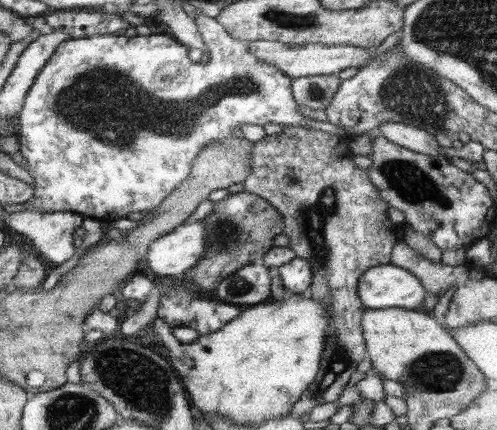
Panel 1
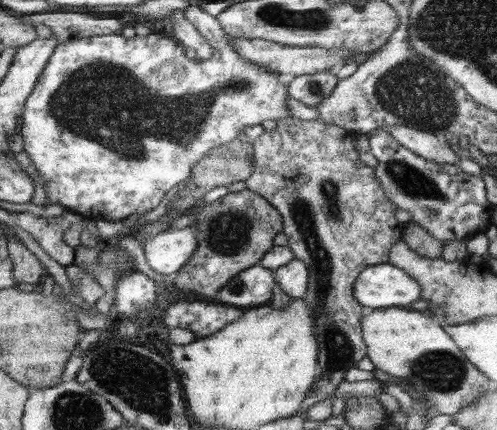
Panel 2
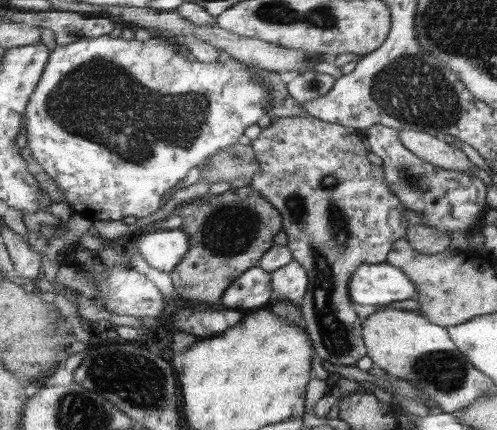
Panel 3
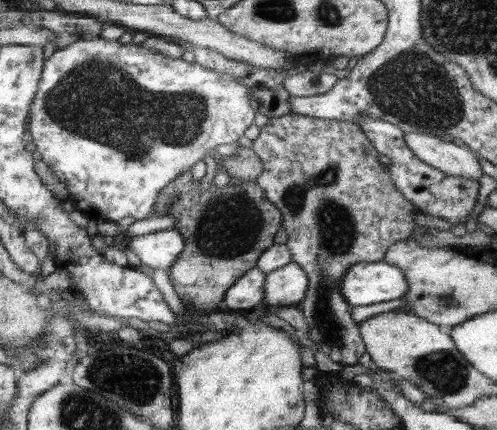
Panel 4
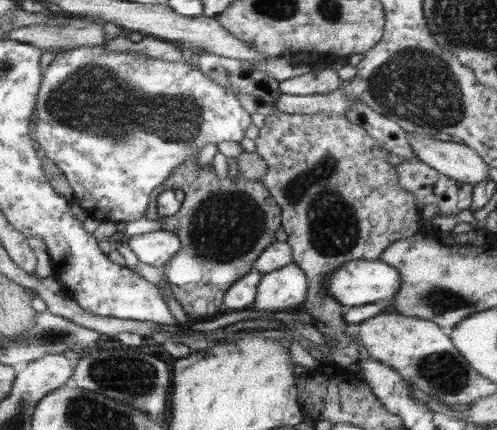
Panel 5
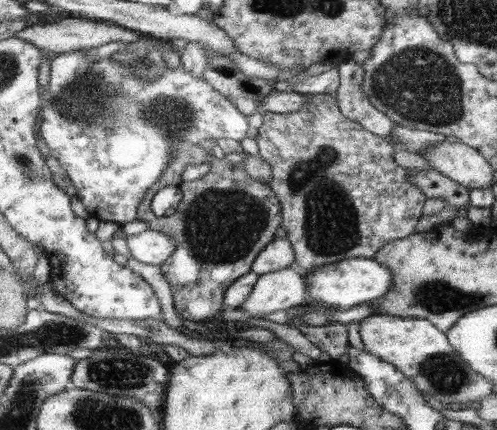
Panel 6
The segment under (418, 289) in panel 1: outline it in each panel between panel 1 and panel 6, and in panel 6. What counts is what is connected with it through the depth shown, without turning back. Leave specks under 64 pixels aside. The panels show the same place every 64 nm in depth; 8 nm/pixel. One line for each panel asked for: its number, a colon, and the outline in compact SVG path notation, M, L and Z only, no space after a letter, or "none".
2: M381 264L363 270L355 282L355 296L373 310L409 308L409 304L421 300L423 288L409 272L393 264Z
3: M365 264L351 278L349 294L361 306L389 306L401 300L415 300L417 286L405 270L391 264Z
4: M359 262L343 276L341 292L353 308L371 306L405 298L405 294L409 294L409 282L405 270L399 270L393 264Z
5: M353 260L347 266L341 266L341 270L335 270L331 278L327 280L329 294L343 304L343 308L351 306L365 306L375 304L377 300L389 300L399 294L401 290L401 274L397 268L385 264L385 262L371 262L371 260Z
6: M349 258L343 262L335 262L329 266L323 266L311 274L307 274L309 280L309 302L311 304L327 304L335 306L339 310L349 310L359 304L375 304L375 300L389 294L393 286L393 270L381 266L377 260L369 258Z

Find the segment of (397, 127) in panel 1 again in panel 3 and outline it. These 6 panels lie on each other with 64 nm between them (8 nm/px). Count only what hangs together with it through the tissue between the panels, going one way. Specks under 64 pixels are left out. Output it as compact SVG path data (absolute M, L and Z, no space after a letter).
M405 130L399 134L401 134L405 146L409 150L413 150L425 162L431 162L431 164L445 168L445 170L471 172L473 162L459 148L457 142L453 142L449 138L427 134L427 132L417 132L417 130Z

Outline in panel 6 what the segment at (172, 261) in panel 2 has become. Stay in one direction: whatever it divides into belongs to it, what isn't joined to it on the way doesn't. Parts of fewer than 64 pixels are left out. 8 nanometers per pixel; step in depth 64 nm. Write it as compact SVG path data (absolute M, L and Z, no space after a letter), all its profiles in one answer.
M147 230L143 234L129 236L127 246L131 248L131 254L139 262L151 264L151 266L161 266L177 252L177 246L173 244L171 236L157 230Z

